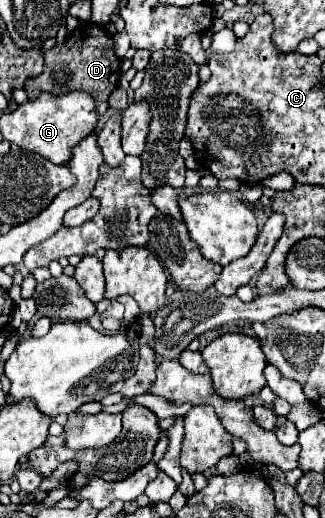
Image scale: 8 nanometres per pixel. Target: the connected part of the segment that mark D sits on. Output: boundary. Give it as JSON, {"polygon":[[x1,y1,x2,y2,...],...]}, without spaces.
{"polygon":[[97,24,79,26,63,44,57,44,55,48,47,50,43,72,37,78,29,78,25,82,25,92,27,92,29,100,39,98,41,92,65,94,65,92,73,92,73,90,85,90,95,100,97,116,103,116,107,112,107,98,117,88,121,76,120,59,114,53,113,39,103,30,105,28,97,26]]}

